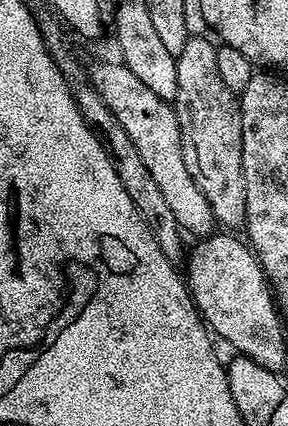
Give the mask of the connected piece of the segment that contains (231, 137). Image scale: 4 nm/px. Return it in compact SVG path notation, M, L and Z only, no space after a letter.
M188 35L185 47L175 57L177 68L177 92L173 107L181 126L181 146L185 154L185 166L193 174L193 182L201 186L216 221L227 230L239 230L247 223L245 218L245 174L241 170L241 114L239 101L225 87L225 81L217 70L217 47L203 36Z

